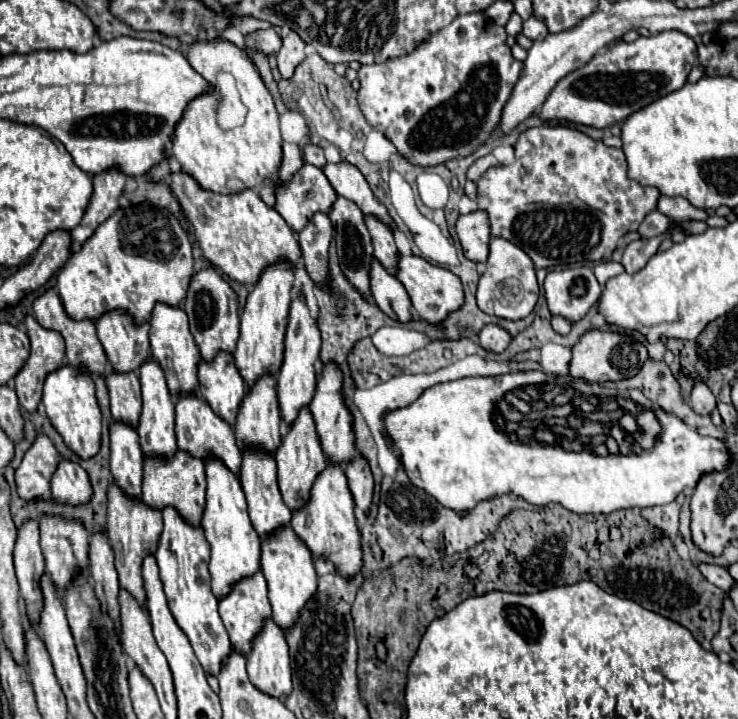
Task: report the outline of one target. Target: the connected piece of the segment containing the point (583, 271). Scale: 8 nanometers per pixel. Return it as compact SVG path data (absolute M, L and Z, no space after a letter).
M587 265L551 271L545 279L545 297L553 315L579 321L601 297L601 285Z

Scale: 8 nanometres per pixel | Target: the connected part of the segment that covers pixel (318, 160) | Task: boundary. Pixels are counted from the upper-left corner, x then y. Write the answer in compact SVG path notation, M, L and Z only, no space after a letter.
M305 145L303 147L303 155L305 155L305 163L311 163L315 167L325 167L325 155L323 155L323 149L321 147L315 147L315 145Z

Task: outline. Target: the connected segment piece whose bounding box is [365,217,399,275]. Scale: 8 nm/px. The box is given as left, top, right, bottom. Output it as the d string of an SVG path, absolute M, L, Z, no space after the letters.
M365 217L365 223L373 239L375 259L385 267L387 273L395 275L399 269L399 251L395 247L391 229L387 229L387 225L383 225L381 221L375 221L375 217Z

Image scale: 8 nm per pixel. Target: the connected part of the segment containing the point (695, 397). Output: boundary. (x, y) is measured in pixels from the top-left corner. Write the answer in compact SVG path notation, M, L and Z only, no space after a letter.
M703 381L695 383L695 389L691 393L691 401L689 401L691 409L697 415L711 415L711 411L717 407L717 399L715 395L707 389L707 385L703 385Z

